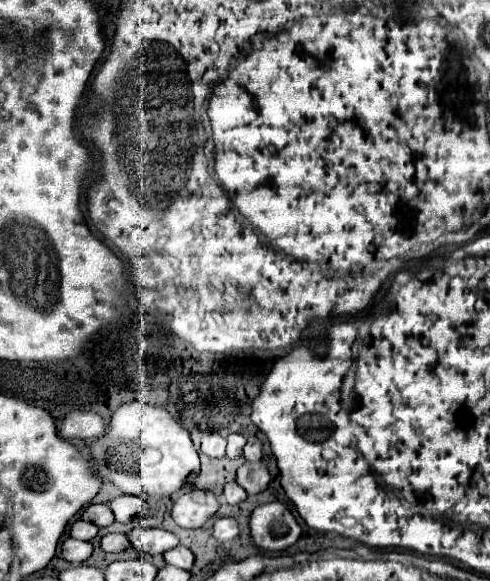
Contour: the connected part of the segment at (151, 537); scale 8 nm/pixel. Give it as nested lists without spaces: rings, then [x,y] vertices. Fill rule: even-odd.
[[[137,527],[133,529],[129,535],[129,541],[141,551],[141,553],[149,553],[149,555],[157,555],[157,553],[165,553],[173,547],[179,545],[179,539],[163,529],[145,529],[145,527]]]

